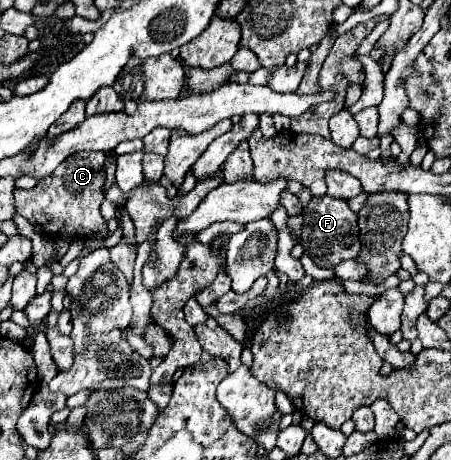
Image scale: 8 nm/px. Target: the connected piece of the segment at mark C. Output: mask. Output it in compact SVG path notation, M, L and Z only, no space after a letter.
M80 152L66 158L50 176L42 178L32 190L16 190L16 212L30 222L40 224L44 234L52 234L60 238L60 234L68 234L68 238L90 238L90 234L108 236L108 224L100 214L100 204L104 200L104 172L106 156L104 152Z

